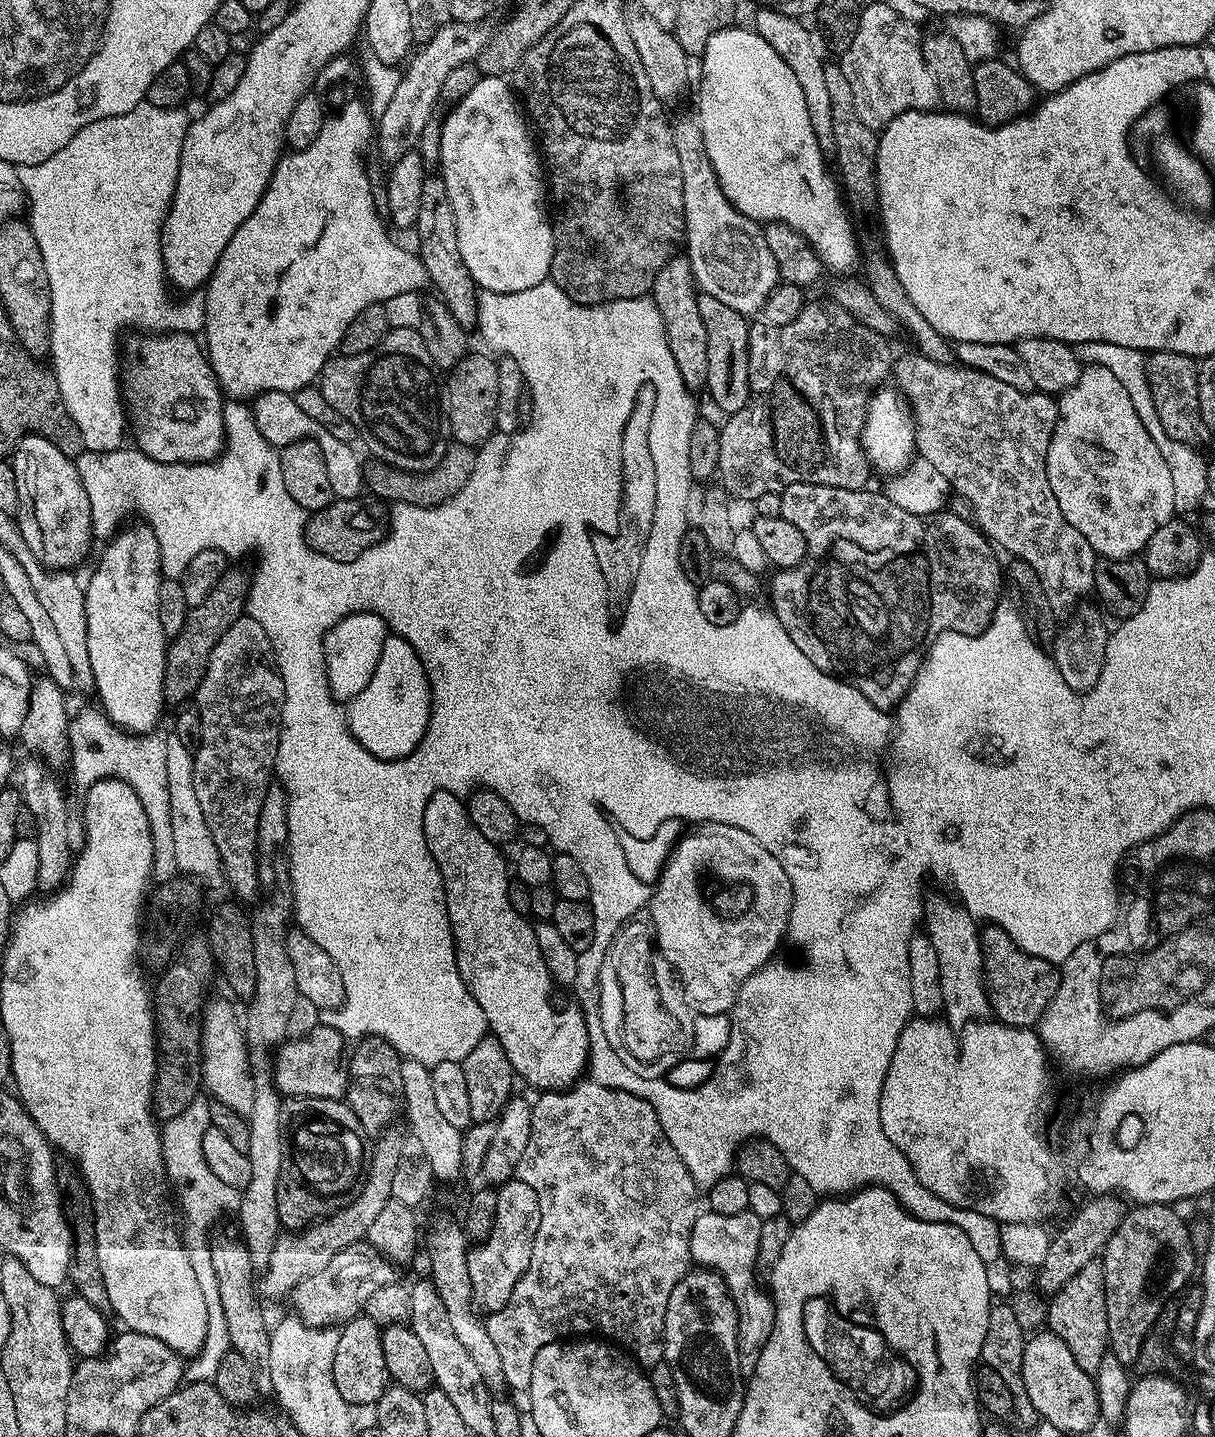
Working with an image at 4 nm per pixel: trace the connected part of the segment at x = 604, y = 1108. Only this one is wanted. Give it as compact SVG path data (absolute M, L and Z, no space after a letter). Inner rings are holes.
M577 1082L563 1090L544 1090L537 1095L540 1097L532 1104L530 1142L526 1142L526 1150L522 1153L522 1158L516 1167L515 1179L526 1182L526 1186L530 1186L530 1190L538 1194L540 1211L538 1234L534 1238L530 1266L526 1274L522 1274L518 1286L514 1286L514 1294L510 1294L510 1302L506 1302L502 1310L491 1313L486 1323L490 1342L494 1342L498 1355L502 1358L504 1383L509 1389L512 1387L520 1394L527 1393L530 1386L530 1370L534 1366L534 1354L538 1354L542 1346L553 1344L556 1340L571 1337L573 1334L599 1334L615 1342L625 1353L631 1354L635 1363L640 1366L661 1363L664 1360L666 1306L670 1302L670 1294L674 1294L674 1286L678 1286L678 1282L690 1270L690 1234L694 1230L694 1222L698 1215L698 1207L696 1208L698 1189L690 1170L686 1170L682 1162L681 1152L674 1150L672 1140L666 1138L662 1130L658 1114L641 1096L635 1096L626 1090L607 1088L595 1082L584 1083Z

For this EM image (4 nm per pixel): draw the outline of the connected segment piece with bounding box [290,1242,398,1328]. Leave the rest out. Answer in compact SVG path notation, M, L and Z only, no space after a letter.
M367 1242L351 1244L346 1250L334 1254L334 1258L330 1258L330 1262L326 1262L326 1266L322 1266L322 1270L310 1274L302 1282L298 1282L298 1286L290 1294L291 1311L301 1320L305 1320L312 1328L330 1328L343 1325L363 1309L365 1298L374 1290L378 1290L378 1286L397 1283L396 1272L398 1272L397 1265L393 1264L391 1260L387 1260L371 1244Z

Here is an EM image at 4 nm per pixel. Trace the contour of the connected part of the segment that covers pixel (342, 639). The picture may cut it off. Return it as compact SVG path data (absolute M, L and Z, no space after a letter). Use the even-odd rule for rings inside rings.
M373 612L350 614L324 635L326 678L335 700L347 702L362 694L362 690L366 690L366 682L370 682L370 678L374 675L374 666L378 666L378 654L382 654L382 642L386 642L389 635L390 629L384 619Z

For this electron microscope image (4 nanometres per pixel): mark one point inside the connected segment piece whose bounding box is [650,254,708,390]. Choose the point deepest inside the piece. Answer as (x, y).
(674, 292)

